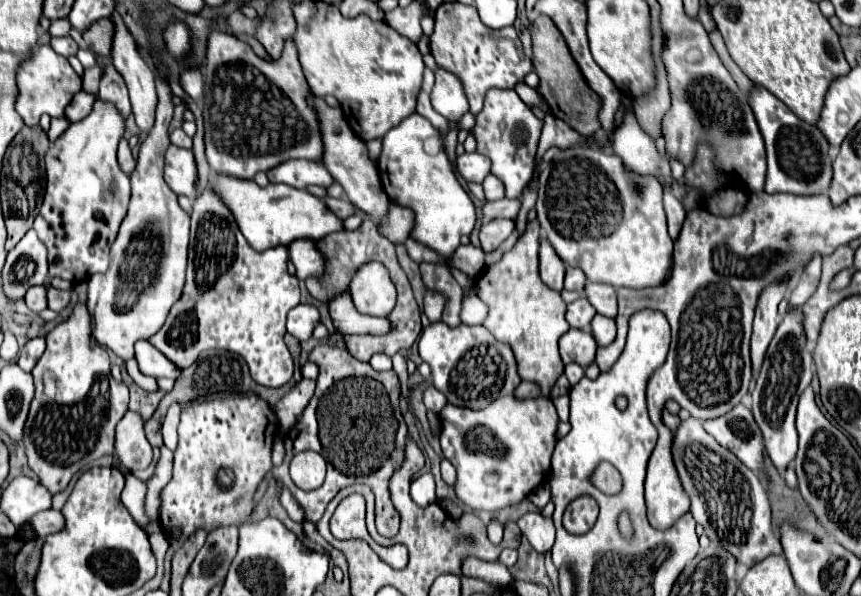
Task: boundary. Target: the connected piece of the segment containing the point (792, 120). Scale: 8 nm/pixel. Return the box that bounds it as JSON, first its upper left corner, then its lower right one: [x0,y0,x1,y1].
[749,87,831,195]

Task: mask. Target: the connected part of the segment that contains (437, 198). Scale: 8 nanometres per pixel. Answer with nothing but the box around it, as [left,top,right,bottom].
[377,113,475,289]

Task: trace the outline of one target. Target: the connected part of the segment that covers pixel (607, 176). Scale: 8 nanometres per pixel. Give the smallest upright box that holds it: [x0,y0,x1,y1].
[537,145,673,289]

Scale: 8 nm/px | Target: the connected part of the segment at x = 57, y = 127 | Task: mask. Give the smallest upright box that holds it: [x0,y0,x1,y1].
[49,117,69,141]

